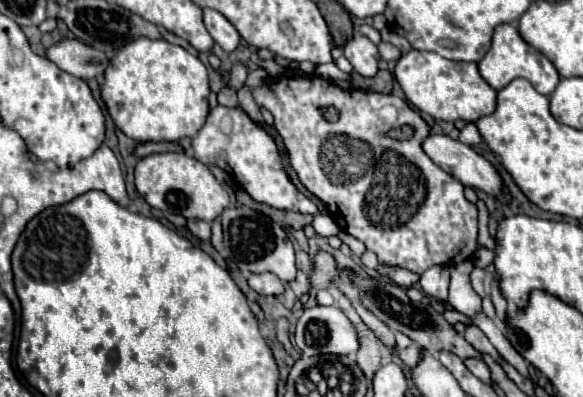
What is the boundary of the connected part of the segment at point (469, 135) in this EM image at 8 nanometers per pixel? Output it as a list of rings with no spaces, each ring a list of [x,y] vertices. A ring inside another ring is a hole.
[[[467,124],[467,126],[459,132],[459,140],[461,140],[463,144],[467,144],[467,146],[475,146],[475,144],[479,144],[483,138],[481,138],[479,128],[477,128],[475,124]]]

